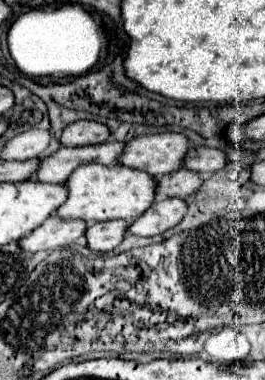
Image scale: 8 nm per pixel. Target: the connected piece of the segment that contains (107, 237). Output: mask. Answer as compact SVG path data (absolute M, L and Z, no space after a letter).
M100 221L94 223L86 229L86 239L88 239L88 247L92 251L112 251L114 247L118 247L124 239L124 233L128 229L126 221Z

